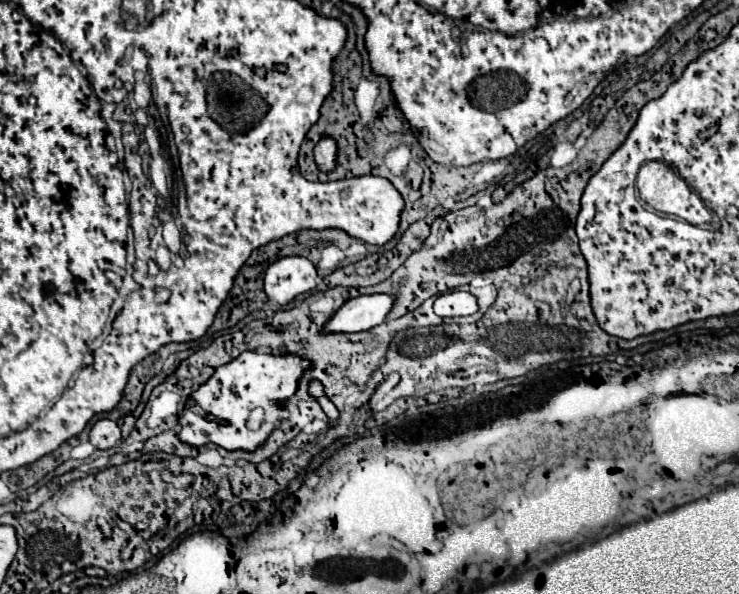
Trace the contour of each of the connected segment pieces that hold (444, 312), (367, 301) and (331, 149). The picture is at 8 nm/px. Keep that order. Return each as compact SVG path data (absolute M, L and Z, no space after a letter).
M452 291L452 293L444 293L442 297L436 297L434 311L440 317L462 317L462 315L476 313L478 303L470 293Z
M360 295L348 299L332 319L322 327L322 333L358 333L380 325L392 305L390 295Z
M324 137L320 143L314 147L314 161L320 171L328 173L336 169L336 159L338 159L338 143L334 137Z

